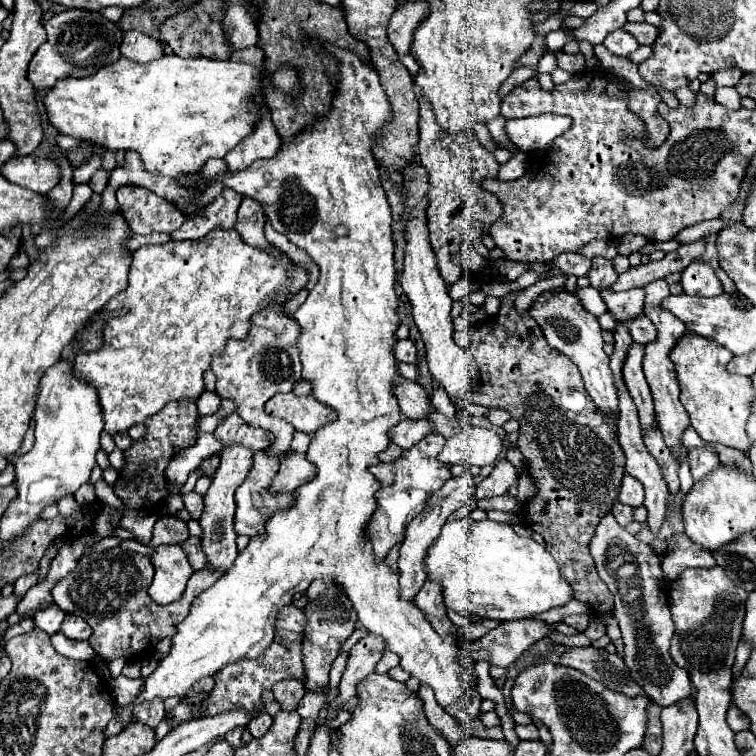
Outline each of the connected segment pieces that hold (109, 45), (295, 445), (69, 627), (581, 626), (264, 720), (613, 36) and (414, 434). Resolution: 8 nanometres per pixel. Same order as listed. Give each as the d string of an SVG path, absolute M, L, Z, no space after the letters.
M67 9L53 15L45 23L47 41L37 49L29 63L29 81L37 91L49 91L55 87L57 81L65 79L67 75L93 75L99 67L109 65L121 57L119 45L123 33L117 23L105 19L97 11L83 11L83 9Z
M297 431L295 435L293 435L293 441L291 441L291 449L293 451L299 451L299 453L305 453L307 451L307 445L309 445L309 435L307 433L301 433L301 431Z
M65 615L61 631L71 639L83 639L83 641L87 641L93 635L93 629L85 623L85 619L75 615Z
M569 615L569 617L563 619L563 623L575 627L577 631L583 633L583 631L589 627L589 617L587 617L587 615Z
M265 713L265 715L259 715L257 719L251 719L251 721L247 723L247 729L251 731L253 737L263 737L263 735L269 731L271 723L273 723L273 717L271 717L269 713Z
M615 29L615 31L611 31L611 33L605 37L603 45L605 45L611 53L615 53L615 55L629 55L629 53L633 53L633 51L639 47L639 41L637 41L629 31L625 31L625 29Z
M403 419L395 431L389 431L389 437L393 443L397 443L403 449L411 449L413 445L417 445L419 441L423 441L427 435L435 433L435 425L429 419Z

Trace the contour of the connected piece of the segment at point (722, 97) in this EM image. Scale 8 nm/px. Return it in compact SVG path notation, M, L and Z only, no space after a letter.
M715 87L715 97L717 97L717 101L721 103L721 105L725 105L725 107L729 107L729 109L739 109L741 105L739 105L739 99L741 99L741 95L735 91L735 87Z

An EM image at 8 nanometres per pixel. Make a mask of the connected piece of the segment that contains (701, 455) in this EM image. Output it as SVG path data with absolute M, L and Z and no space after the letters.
M697 447L689 451L689 463L691 463L691 475L695 471L693 481L701 481L705 475L709 475L713 469L719 467L717 453L711 447Z

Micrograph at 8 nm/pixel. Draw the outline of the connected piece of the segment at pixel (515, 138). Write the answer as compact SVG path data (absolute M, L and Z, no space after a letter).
M535 115L523 119L507 119L505 133L523 153L541 151L549 147L555 137L563 135L571 127L571 121L563 115Z

